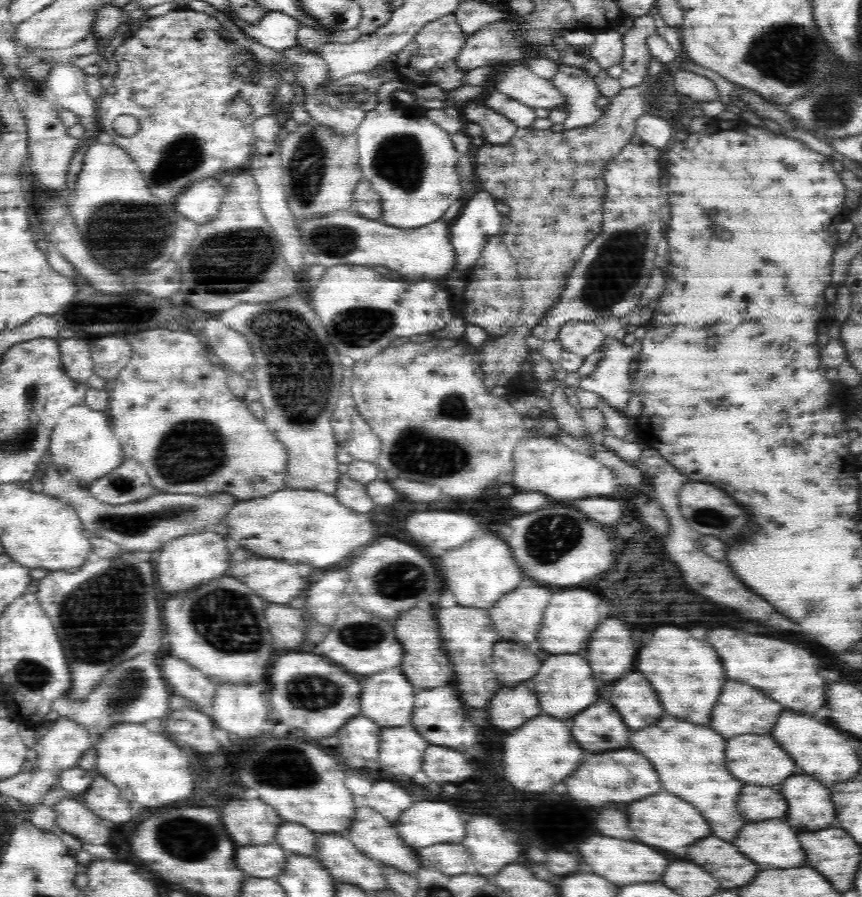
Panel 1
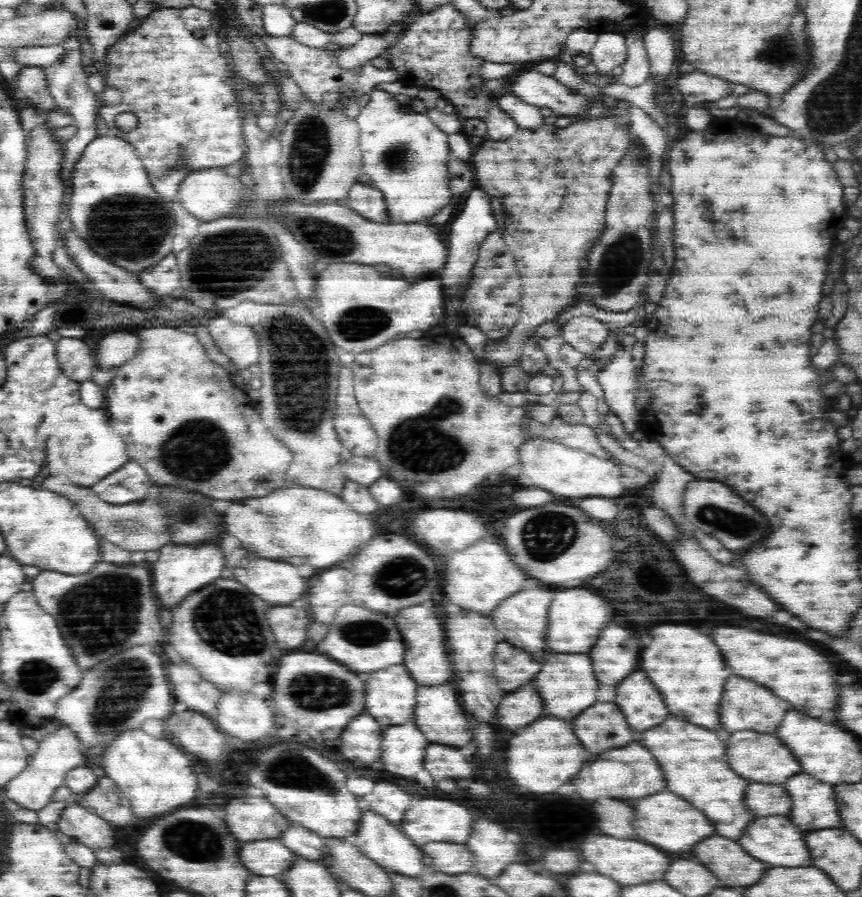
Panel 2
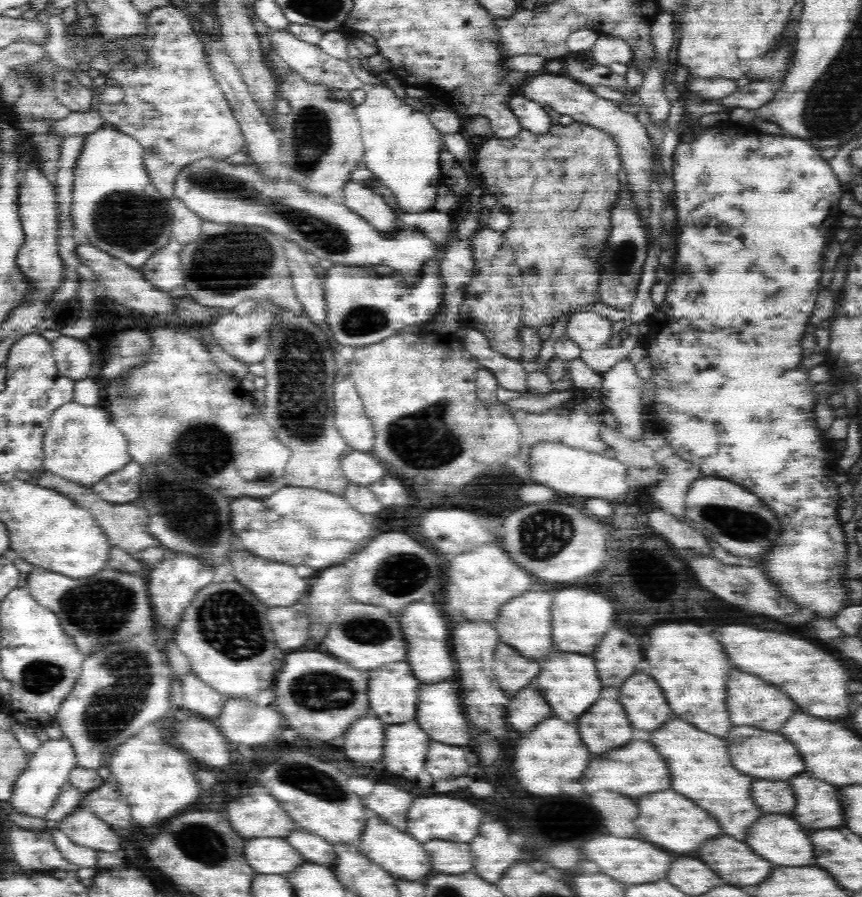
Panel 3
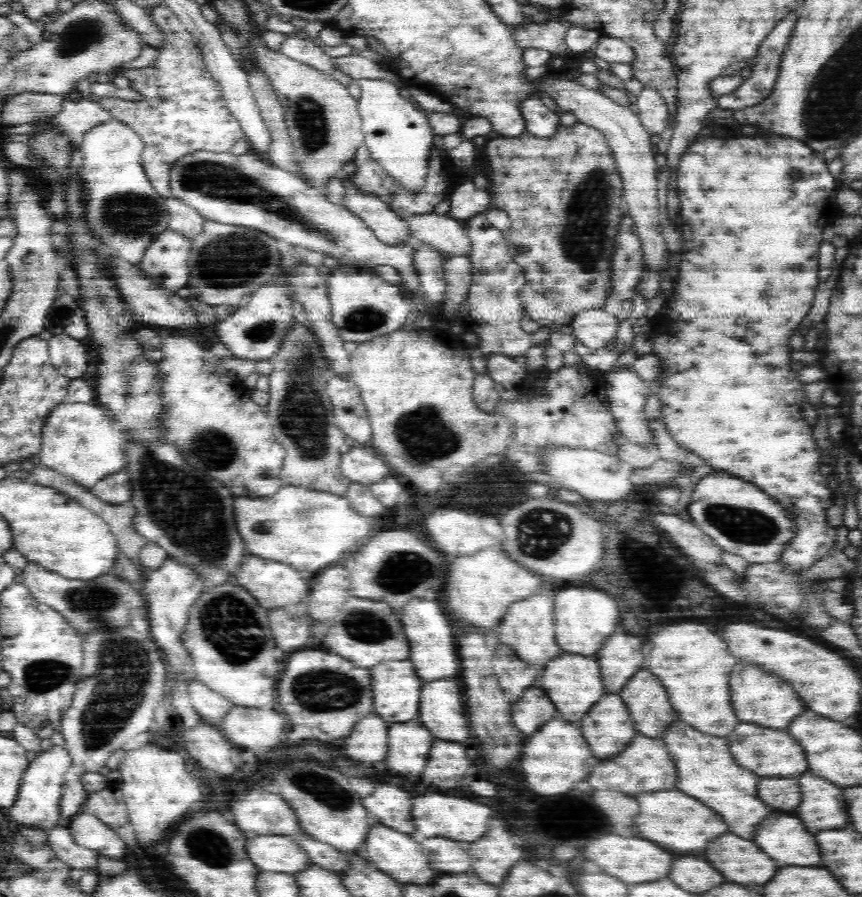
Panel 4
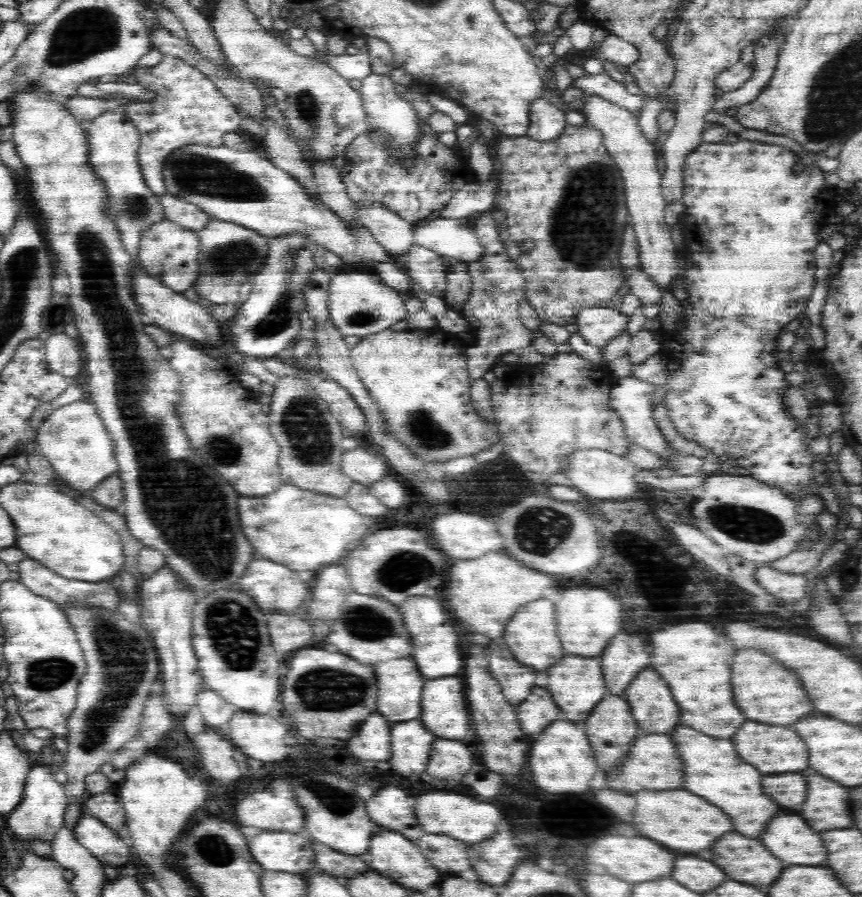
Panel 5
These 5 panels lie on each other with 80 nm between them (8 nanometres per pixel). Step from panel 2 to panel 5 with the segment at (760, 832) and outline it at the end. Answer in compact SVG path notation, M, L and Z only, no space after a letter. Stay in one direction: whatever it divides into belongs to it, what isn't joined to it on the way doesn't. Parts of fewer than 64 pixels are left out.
M786 814L772 818L762 832L762 842L766 848L788 864L822 864L826 858L826 848L818 832L812 832L802 816Z

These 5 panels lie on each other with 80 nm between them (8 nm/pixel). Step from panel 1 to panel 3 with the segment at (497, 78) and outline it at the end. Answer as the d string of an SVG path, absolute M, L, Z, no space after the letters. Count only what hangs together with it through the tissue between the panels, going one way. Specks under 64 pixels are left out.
M545 71L532 73L531 77L527 79L526 84L522 85L522 96L525 96L532 102L545 105L547 109L552 108L555 112L559 112L560 115L568 114L568 116L571 116L575 121L594 126L610 133L612 139L618 143L620 162L622 163L624 172L626 172L626 178L623 180L623 183L626 185L626 188L630 189L630 198L631 192L634 192L638 204L642 204L642 214L644 214L644 218L648 218L648 212L650 212L650 210L648 210L648 208L650 208L650 204L648 204L648 202L650 202L650 200L648 200L650 168L656 166L656 161L654 159L653 144L650 142L650 136L644 125L638 121L636 114L622 112L622 110L614 104L614 101L604 100L604 98L596 96L596 93L590 92L590 87L588 85L583 84L580 86L580 84L576 84L575 80L566 77L564 73L554 74Z

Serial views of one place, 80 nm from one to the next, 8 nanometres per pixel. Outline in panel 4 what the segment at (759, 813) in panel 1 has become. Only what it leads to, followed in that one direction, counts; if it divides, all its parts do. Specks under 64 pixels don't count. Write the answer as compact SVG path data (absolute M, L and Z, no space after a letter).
M762 778L758 782L758 794L778 810L790 810L800 804L798 778Z

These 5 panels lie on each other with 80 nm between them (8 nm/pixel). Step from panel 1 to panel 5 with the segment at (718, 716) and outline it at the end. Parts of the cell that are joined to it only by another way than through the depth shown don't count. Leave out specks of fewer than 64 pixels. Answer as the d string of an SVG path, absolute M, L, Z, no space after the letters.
M742 650L736 654L732 666L732 686L734 686L734 702L738 702L742 714L746 714L748 720L786 726L804 718L808 712L814 710L814 704L802 690L796 674L782 668L778 662L774 662L772 658L768 658L758 650Z

